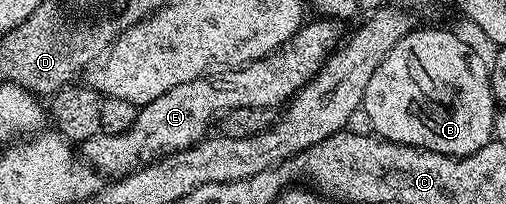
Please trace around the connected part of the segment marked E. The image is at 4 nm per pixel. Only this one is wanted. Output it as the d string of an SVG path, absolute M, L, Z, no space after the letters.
M331 17L318 18L313 23L306 22L285 46L264 59L244 63L243 66L234 69L220 70L215 73L219 75L213 76L212 79L200 77L193 81L185 81L181 85L173 85L173 89L161 93L161 97L139 108L133 125L125 133L100 133L89 137L81 145L82 158L104 176L119 177L124 173L134 172L144 161L154 160L164 153L185 151L198 143L208 134L207 122L210 121L211 115L217 114L218 111L230 113L233 109L246 107L282 108L315 78L324 63L340 46L339 38L342 37L343 31L335 24L338 22Z

